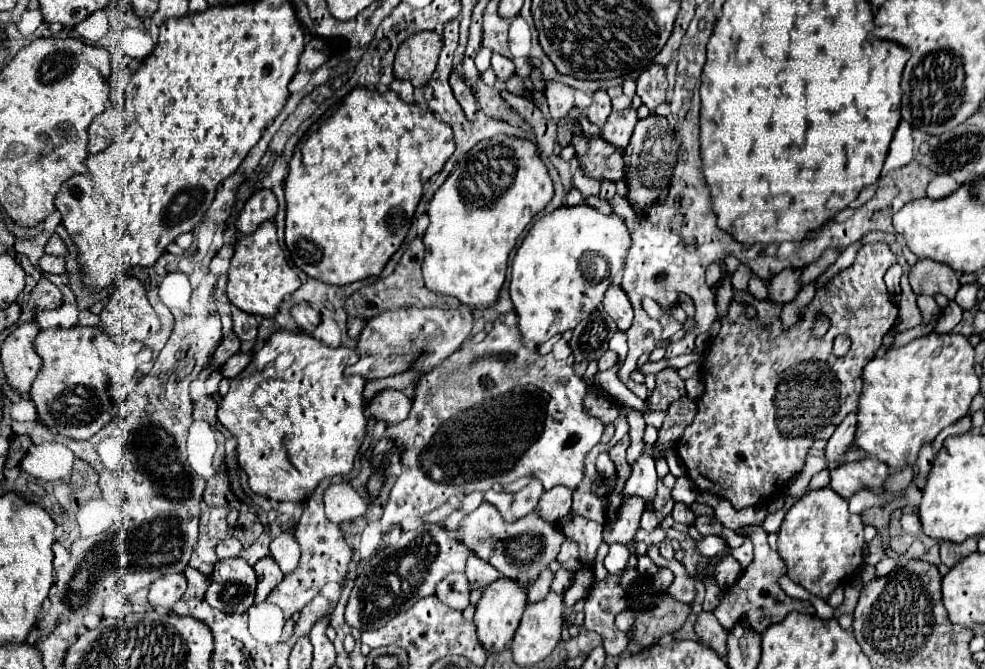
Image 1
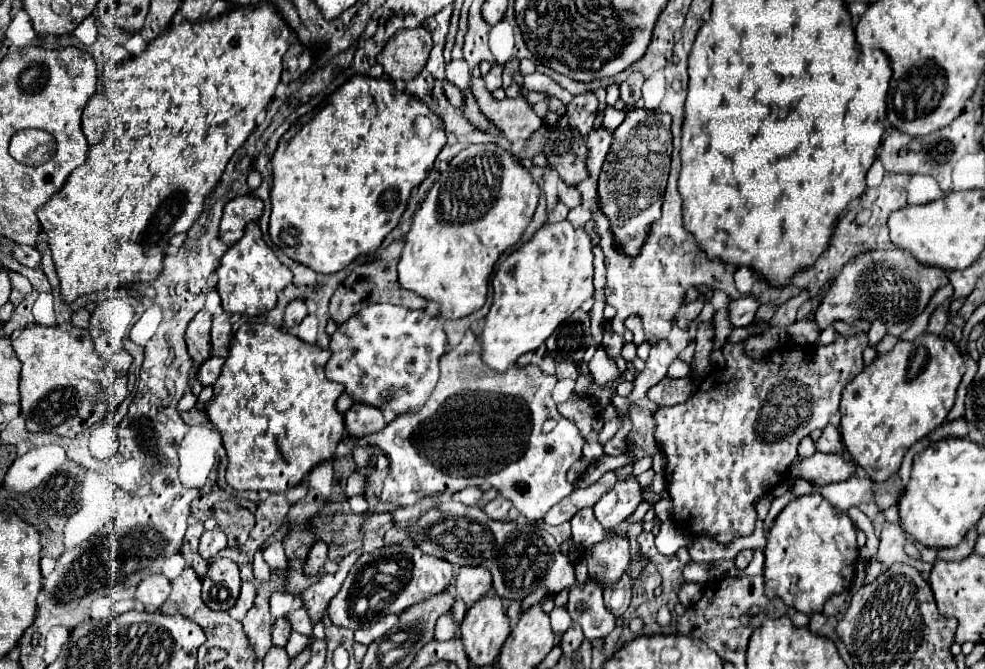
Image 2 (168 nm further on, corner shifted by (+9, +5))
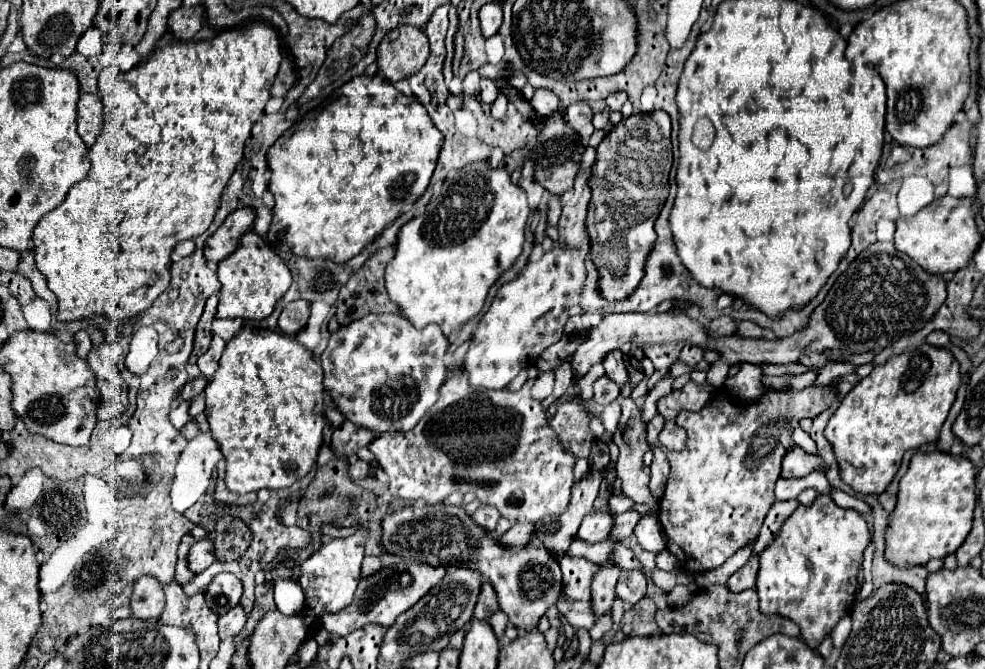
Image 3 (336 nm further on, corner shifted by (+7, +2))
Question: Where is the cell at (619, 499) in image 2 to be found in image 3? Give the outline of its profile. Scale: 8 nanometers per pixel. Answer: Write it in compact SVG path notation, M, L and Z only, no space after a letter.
M607 507L601 511L593 511L587 515L587 519L583 519L577 537L587 543L601 543L607 539L611 525L613 525L613 519L611 519Z

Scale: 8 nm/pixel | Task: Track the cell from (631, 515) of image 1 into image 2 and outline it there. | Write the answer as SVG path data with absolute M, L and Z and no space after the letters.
M611 534L603 542L597 542L587 550L589 574L601 578L605 586L611 586L621 578L631 562L629 538L625 534Z

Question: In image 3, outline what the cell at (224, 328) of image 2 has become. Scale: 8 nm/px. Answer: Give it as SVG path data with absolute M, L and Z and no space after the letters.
M213 337L213 343L211 343L209 351L203 353L203 355L197 359L197 367L199 367L199 371L201 371L201 375L203 375L205 379L211 379L213 373L217 371L223 349L225 349L225 341L223 341L221 337Z

